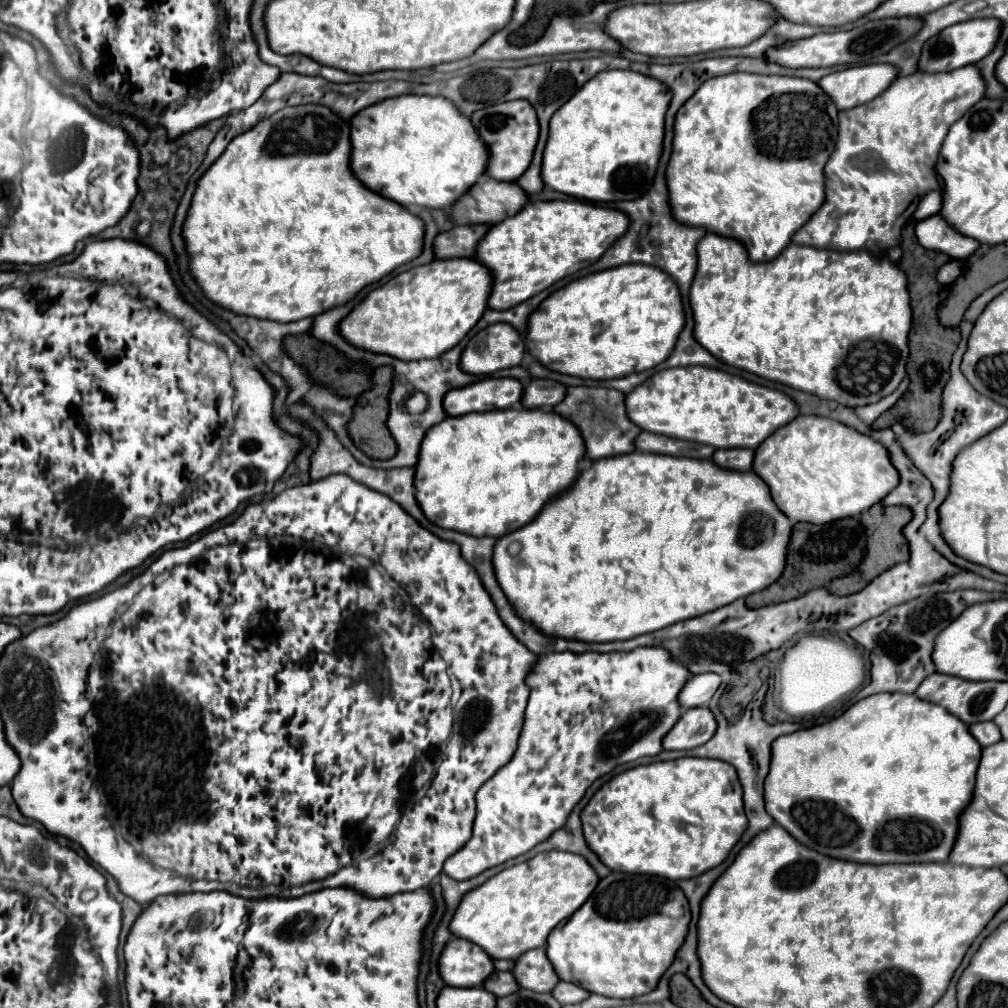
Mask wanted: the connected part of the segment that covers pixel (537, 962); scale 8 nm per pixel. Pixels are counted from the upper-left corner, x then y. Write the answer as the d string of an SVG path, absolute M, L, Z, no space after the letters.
M535 948L519 956L513 968L513 976L519 988L531 992L549 992L549 988L553 988L553 984L559 982L543 948Z

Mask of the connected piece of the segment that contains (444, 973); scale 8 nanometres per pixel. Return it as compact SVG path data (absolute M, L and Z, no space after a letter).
M451 938L439 956L439 974L449 986L481 986L491 972L491 958L469 940Z

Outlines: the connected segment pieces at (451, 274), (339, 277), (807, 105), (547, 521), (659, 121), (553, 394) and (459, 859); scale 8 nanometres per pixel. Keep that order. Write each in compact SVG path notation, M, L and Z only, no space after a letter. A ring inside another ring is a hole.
M451 258L433 260L425 266L415 266L393 276L379 288L373 288L361 304L357 304L341 322L339 334L349 340L351 346L359 350L369 350L375 354L387 354L399 360L429 360L437 358L449 348L453 348L487 308L487 296L491 292L491 274L477 260L471 258Z
M305 104L305 106L293 106L293 108L283 108L281 112L275 112L271 118L261 120L257 126L251 130L239 134L233 138L233 142L227 146L221 158L211 164L205 174L199 178L187 218L183 222L183 240L185 248L189 252L189 272L203 290L205 298L211 300L213 304L231 310L233 314L239 316L251 316L251 318L261 318L261 320L277 320L277 322L293 322L301 318L313 318L325 308L333 308L337 304L345 304L351 300L363 286L373 284L381 280L383 276L391 274L395 268L401 264L417 258L421 254L423 246L423 222L407 212L403 206L397 202L391 202L365 186L357 182L349 168L349 152L351 152L351 142L349 142L349 124L339 120L337 114L333 114L325 106L317 104Z
M725 74L717 78L709 78L701 84L701 88L683 104L675 116L673 126L673 152L667 164L665 182L669 190L669 206L671 214L679 224L691 226L691 228L705 228L707 232L739 240L745 244L745 250L749 254L751 262L767 262L779 256L779 252L791 242L791 236L813 216L813 212L823 204L823 166L829 158L829 154L835 148L837 140L837 108L829 100L829 96L811 80L805 78L791 78L791 76L759 76L759 74Z
M631 452L625 456L593 462L587 470L579 472L571 488L549 500L549 504L545 504L543 510L529 524L525 524L523 528L511 534L501 536L493 550L493 568L501 590L505 592L509 604L515 608L515 614L527 624L533 624L543 634L567 640L581 640L581 642L613 642L613 640L629 640L641 634L661 630L675 622L695 618L705 612L713 612L719 606L725 606L729 602L735 602L737 598L745 598L753 592L767 588L781 576L785 568L785 546L789 542L789 532L791 532L791 522L785 518L785 514L777 510L775 502L769 496L769 488L763 484L763 480L757 474L727 472L723 468L717 468L713 460L681 460L675 456L653 456L643 452ZM511 542L521 544L521 552L517 556L509 554Z
M629 70L599 72L549 122L541 178L555 192L587 202L621 202L645 194L653 182L661 148L669 88Z
M531 380L521 396L525 408L553 408L565 396L565 386L553 380Z
M637 648L633 652L611 654L585 652L585 656L561 652L537 658L535 672L527 676L531 696L525 710L525 728L517 756L513 756L513 760L501 768L497 776L489 778L481 792L477 792L473 836L455 856L445 862L445 874L453 880L467 880L487 868L529 852L565 824L573 806L599 776L611 772L619 764L659 754L661 738L681 716L677 694L687 676L689 672L685 672L681 664L673 664L663 648Z

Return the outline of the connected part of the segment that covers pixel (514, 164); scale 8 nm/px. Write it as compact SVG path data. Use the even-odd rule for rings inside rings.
M509 100L509 102L499 102L493 106L485 106L475 110L469 116L473 128L481 136L481 140L487 144L489 150L489 160L485 174L503 180L503 182L515 182L529 166L537 138L539 138L539 124L537 116L533 112L533 106L527 100Z

